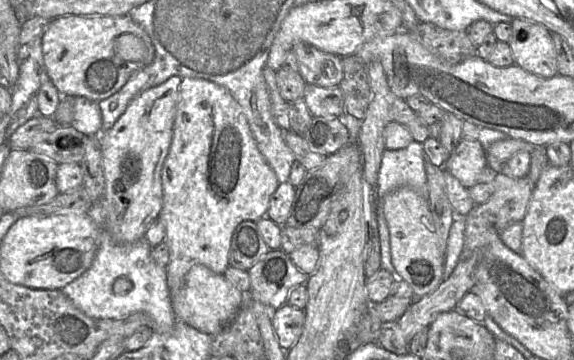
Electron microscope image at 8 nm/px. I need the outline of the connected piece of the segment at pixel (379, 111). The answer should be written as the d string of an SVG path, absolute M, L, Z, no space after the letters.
M374 61L368 63L368 76L372 90L372 99L368 105L365 117L361 121L358 144L363 155L363 176L369 184L374 185L380 169L382 155L386 149L384 129L389 123L397 122L403 125L408 129L412 139L416 142L425 142L430 137L430 134L429 126L408 106L407 101L392 92L380 62Z

